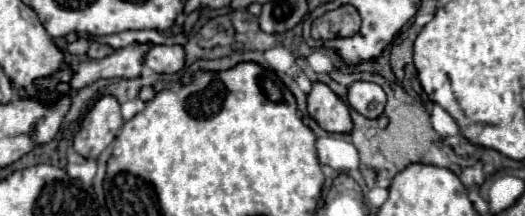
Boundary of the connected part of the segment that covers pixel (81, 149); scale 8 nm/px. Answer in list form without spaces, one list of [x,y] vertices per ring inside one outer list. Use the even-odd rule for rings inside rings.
[[[102,96],[84,118],[80,132],[74,138],[74,150],[84,158],[98,160],[98,156],[116,138],[120,126],[122,114],[118,100],[114,96]]]

